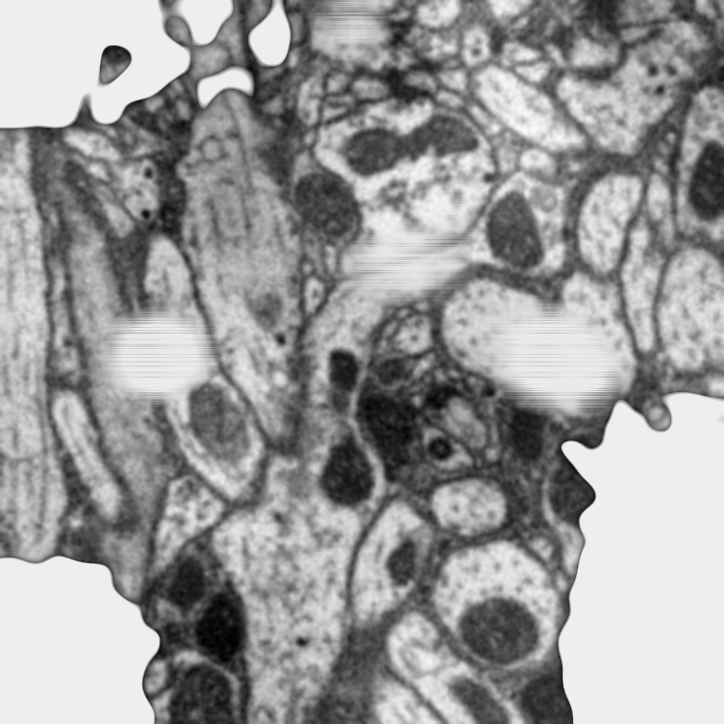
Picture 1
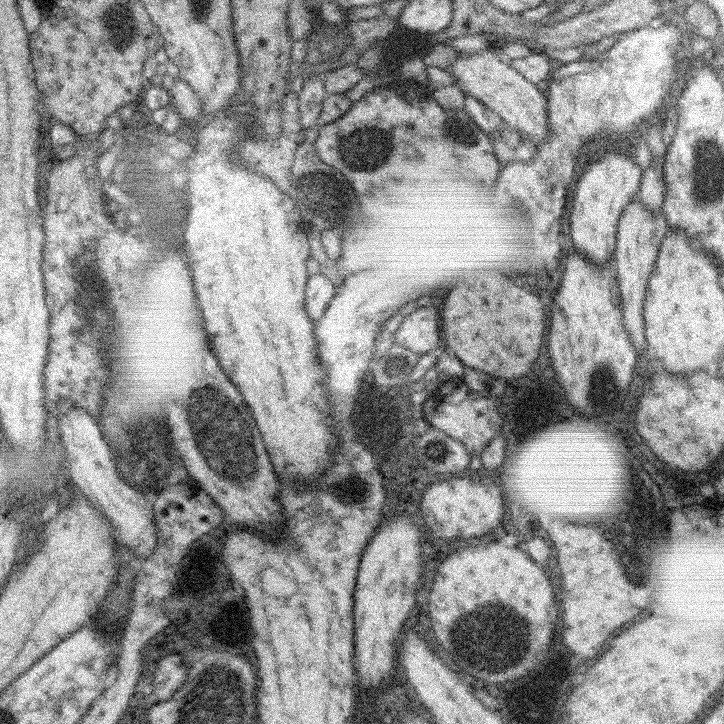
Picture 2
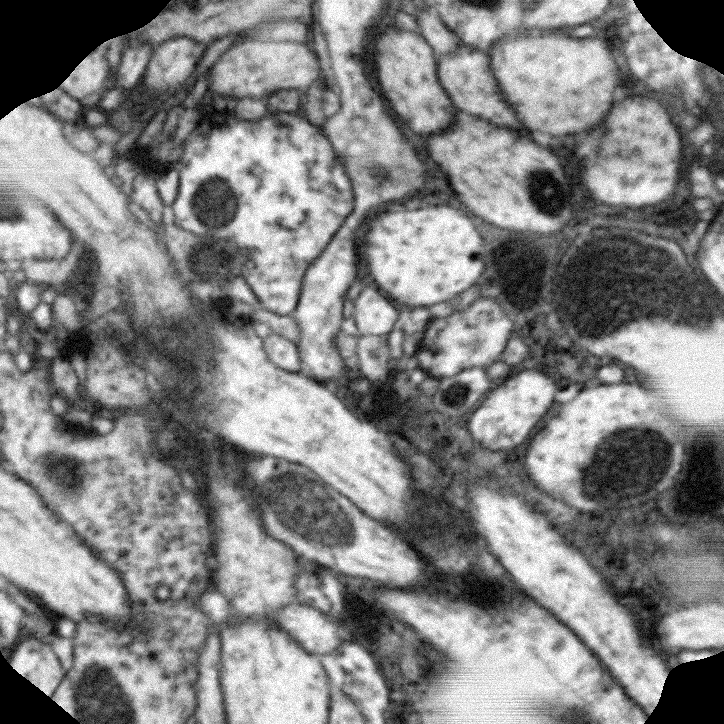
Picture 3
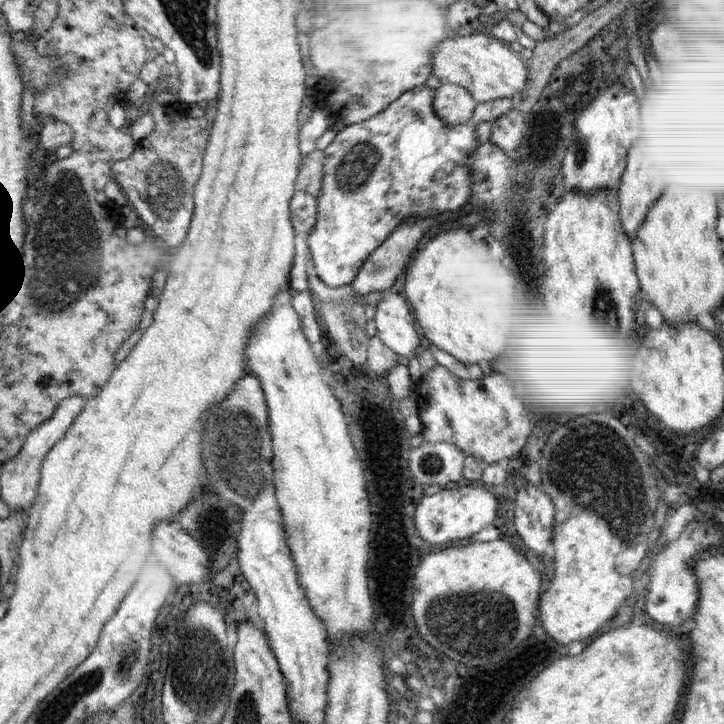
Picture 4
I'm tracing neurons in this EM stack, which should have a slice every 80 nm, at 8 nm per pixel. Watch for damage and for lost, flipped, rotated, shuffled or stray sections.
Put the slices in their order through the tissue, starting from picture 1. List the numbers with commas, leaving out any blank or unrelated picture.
1, 2, 3, 4

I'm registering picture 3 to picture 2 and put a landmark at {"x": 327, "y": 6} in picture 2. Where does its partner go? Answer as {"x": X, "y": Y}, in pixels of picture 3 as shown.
{"x": 93, "y": 116}

